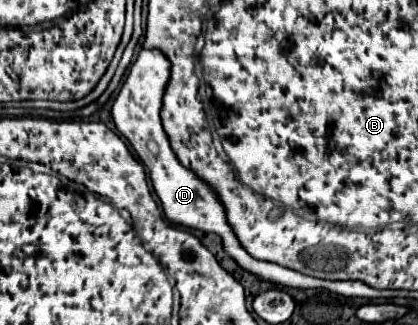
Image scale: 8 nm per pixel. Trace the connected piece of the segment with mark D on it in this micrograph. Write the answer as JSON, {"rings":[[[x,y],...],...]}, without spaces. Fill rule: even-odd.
{"rings":[[[142,49],[136,57],[136,61],[132,63],[126,81],[114,101],[112,107],[112,117],[116,123],[116,129],[130,141],[132,149],[136,151],[136,155],[140,157],[140,161],[148,167],[150,171],[150,179],[154,185],[156,195],[162,201],[164,213],[172,223],[178,225],[186,225],[186,227],[194,227],[200,231],[210,231],[222,237],[224,241],[224,249],[230,257],[234,257],[238,261],[238,265],[250,273],[256,273],[262,281],[270,281],[274,285],[280,287],[300,287],[300,289],[338,289],[340,295],[344,297],[366,297],[366,299],[392,299],[394,295],[398,297],[398,293],[402,295],[402,291],[378,291],[372,289],[360,281],[326,281],[326,279],[316,279],[316,277],[308,277],[302,273],[296,273],[292,269],[280,267],[272,261],[260,261],[254,259],[248,251],[244,251],[244,247],[240,245],[240,241],[236,241],[236,235],[232,233],[232,227],[228,225],[226,213],[224,213],[224,205],[220,203],[216,191],[202,179],[198,179],[198,175],[194,175],[190,169],[186,169],[178,157],[174,155],[170,141],[166,137],[166,131],[162,129],[162,121],[160,121],[160,109],[162,109],[162,97],[166,91],[166,83],[170,79],[170,61],[166,59],[166,55],[160,49]]]}

